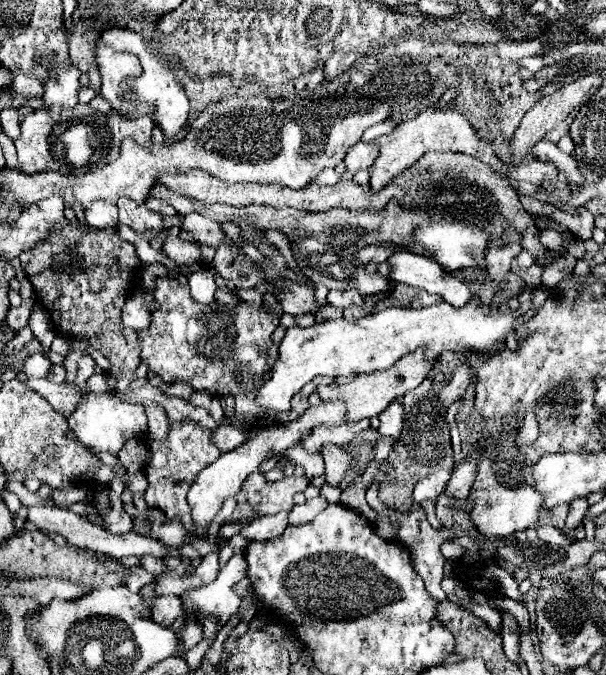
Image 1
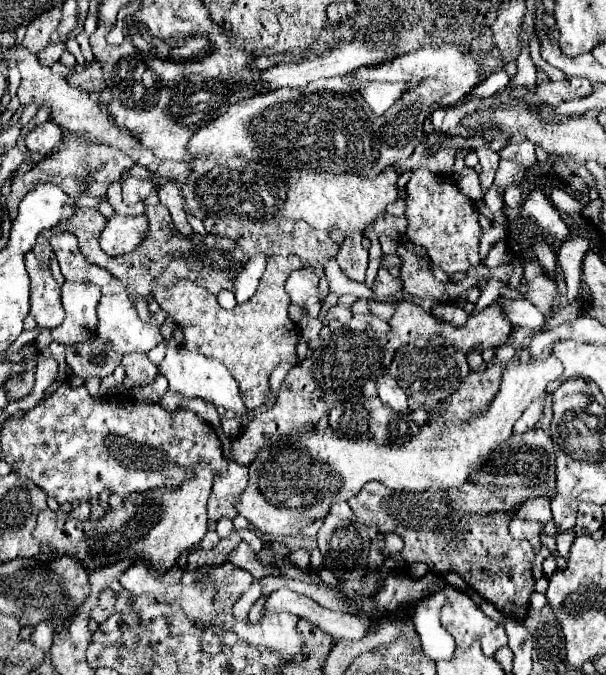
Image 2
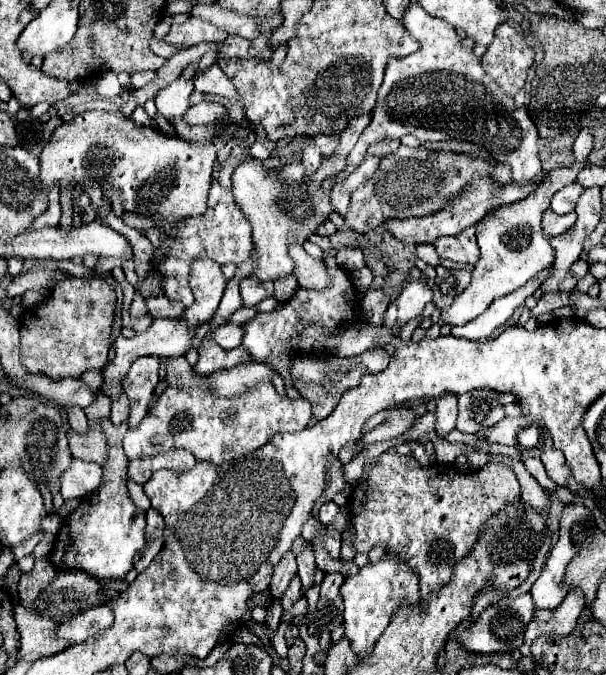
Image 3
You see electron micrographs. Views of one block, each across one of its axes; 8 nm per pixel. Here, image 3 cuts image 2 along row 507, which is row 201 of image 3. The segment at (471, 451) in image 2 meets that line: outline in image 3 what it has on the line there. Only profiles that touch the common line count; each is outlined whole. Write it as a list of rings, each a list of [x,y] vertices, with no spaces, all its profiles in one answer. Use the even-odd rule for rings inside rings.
[[[258,160],[242,162],[232,174],[232,192],[240,210],[252,224],[252,242],[254,242],[254,270],[252,278],[258,282],[276,282],[292,274],[294,260],[288,254],[290,244],[304,244],[316,228],[328,220],[334,212],[330,194],[322,188],[308,190],[306,184],[288,184],[274,170],[266,168]]]

